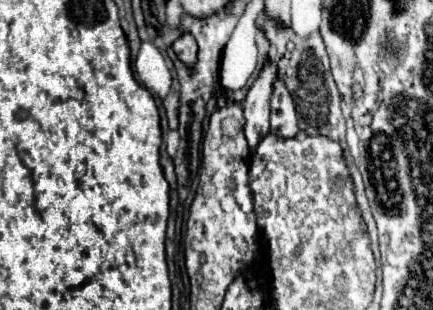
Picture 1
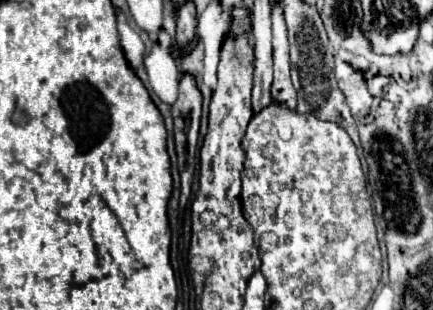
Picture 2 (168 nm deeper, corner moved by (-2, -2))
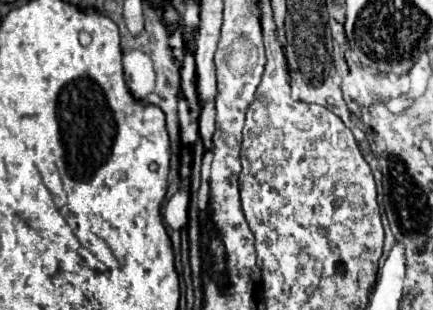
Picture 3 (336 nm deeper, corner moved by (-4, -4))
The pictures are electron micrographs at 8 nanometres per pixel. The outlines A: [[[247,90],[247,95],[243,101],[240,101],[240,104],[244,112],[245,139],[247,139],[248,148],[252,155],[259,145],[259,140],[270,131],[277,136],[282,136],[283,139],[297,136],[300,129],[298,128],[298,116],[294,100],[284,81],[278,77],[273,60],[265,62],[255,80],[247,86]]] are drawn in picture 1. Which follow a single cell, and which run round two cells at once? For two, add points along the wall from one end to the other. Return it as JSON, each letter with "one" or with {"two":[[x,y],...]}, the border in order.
{"A":{"two":[[277,76],[272,84],[269,100],[270,130]]}}

